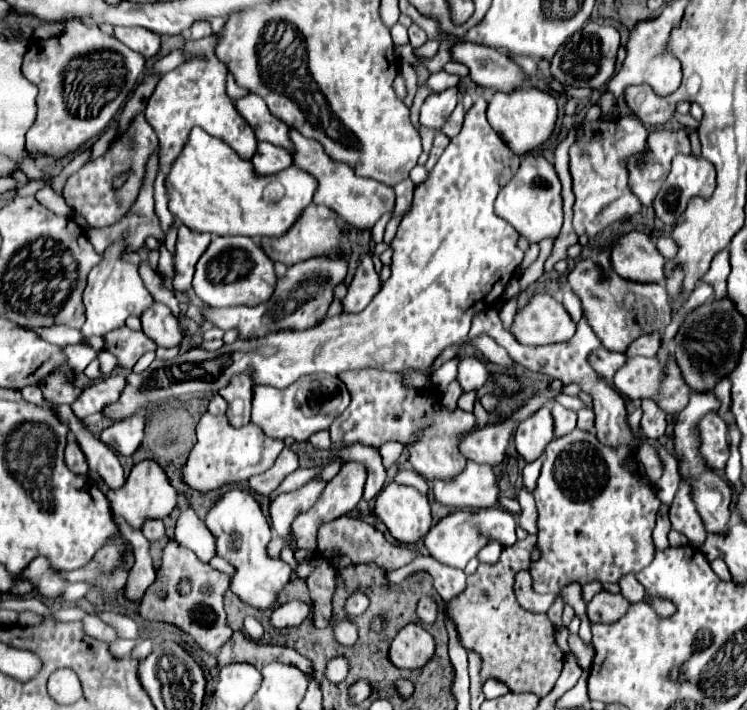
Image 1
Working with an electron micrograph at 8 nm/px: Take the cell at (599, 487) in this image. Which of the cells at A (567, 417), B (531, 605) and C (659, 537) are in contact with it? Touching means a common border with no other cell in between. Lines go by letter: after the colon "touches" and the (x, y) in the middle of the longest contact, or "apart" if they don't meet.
A: touches (564, 434)
B: touches (534, 590)
C: touches (654, 527)

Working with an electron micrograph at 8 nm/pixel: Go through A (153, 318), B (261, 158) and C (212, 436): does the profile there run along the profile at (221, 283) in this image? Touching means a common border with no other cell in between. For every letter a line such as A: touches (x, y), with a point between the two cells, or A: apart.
A: apart
B: apart
C: apart

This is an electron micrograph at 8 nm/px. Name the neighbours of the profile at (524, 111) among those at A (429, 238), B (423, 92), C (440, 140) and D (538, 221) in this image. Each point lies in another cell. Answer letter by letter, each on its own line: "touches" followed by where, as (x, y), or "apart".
A: touches (498, 133)
B: apart
C: apart
D: touches (528, 153)

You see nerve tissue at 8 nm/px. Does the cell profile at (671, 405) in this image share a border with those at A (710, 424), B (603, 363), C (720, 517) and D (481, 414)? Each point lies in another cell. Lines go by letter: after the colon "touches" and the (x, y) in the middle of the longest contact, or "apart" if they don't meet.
A: apart
B: touches (618, 370)
C: touches (686, 405)
D: apart

